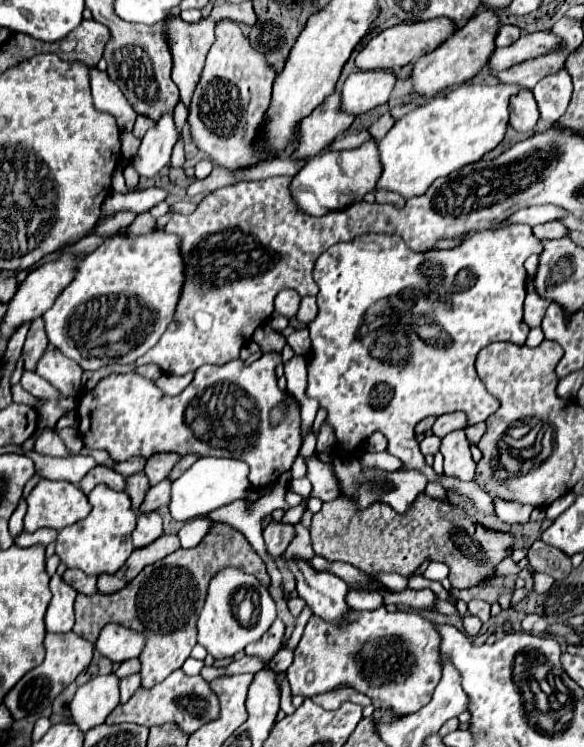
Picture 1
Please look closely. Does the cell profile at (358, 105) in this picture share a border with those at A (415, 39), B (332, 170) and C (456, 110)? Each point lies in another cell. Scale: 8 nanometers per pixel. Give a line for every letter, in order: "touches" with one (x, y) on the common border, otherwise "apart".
A: touches (377, 69)
B: apart
C: apart

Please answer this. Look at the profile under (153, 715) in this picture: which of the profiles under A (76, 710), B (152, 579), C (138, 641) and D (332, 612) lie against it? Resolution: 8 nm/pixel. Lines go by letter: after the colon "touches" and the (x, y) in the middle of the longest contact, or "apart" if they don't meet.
A: touches (110, 712)
B: touches (162, 680)
C: apart
D: apart

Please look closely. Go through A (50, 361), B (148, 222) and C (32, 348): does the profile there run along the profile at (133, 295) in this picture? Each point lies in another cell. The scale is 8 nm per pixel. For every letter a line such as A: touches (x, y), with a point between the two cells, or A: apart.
A: touches (71, 359)
B: touches (139, 234)
C: touches (44, 330)

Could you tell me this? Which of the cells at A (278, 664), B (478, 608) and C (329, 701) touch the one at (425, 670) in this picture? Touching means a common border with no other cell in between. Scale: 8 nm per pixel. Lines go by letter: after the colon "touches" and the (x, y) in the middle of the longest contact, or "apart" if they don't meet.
A: touches (291, 661)
B: apart
C: touches (345, 687)

